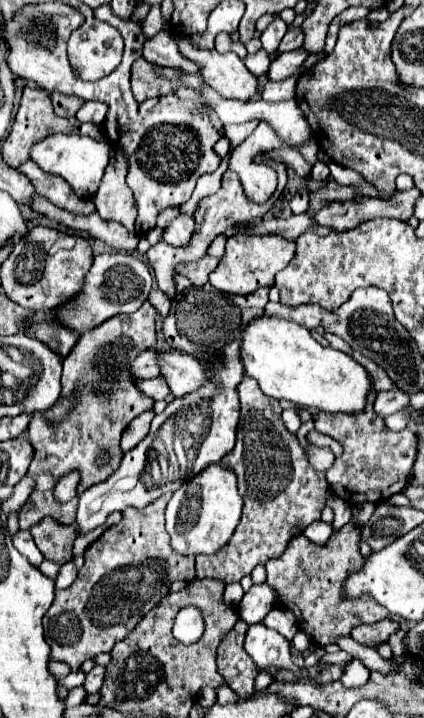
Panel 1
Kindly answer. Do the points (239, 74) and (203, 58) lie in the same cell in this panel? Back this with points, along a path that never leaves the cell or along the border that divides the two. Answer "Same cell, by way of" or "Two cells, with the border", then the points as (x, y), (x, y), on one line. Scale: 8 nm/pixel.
Same cell, by way of (224, 67)

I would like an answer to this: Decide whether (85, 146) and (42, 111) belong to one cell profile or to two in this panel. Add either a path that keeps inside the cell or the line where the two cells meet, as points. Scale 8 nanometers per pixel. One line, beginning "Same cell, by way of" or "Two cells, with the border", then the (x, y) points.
Two cells, with the border (31, 161), (31, 147), (34, 147), (35, 143), (41, 142), (52, 134), (79, 133), (79, 135), (91, 136), (96, 140), (105, 139)

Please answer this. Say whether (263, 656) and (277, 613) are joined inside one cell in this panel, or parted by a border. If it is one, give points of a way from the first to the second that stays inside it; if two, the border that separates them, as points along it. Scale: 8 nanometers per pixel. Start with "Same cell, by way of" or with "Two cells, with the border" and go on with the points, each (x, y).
Two cells, with the border (262, 623), (268, 626), (268, 628), (272, 628), (272, 630), (277, 630), (286, 640), (291, 641)

